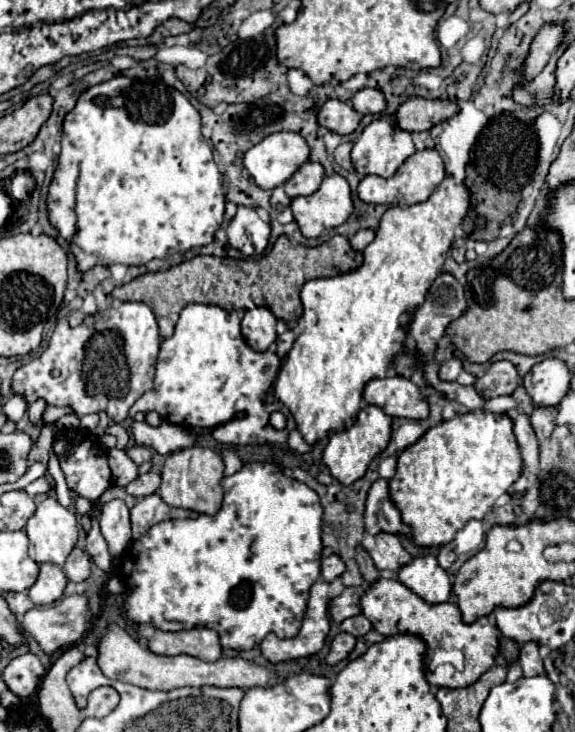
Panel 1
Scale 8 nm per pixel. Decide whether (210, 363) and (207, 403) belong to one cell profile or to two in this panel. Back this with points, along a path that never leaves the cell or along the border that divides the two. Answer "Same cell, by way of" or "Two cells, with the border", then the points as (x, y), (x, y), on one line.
Same cell, by way of (203, 384)

